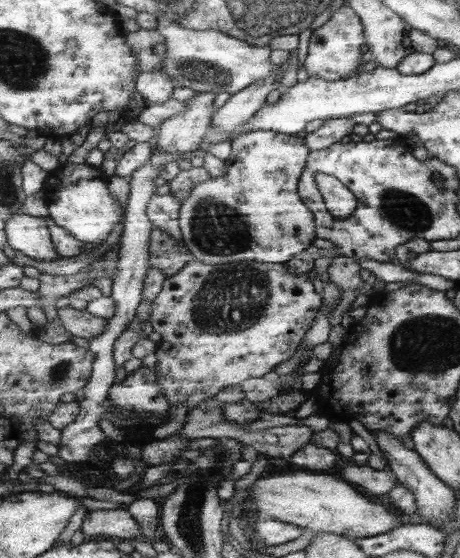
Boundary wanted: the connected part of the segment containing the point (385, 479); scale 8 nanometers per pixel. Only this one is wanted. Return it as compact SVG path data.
M344 463L340 469L342 478L350 483L360 485L374 496L390 493L396 487L397 477L390 470L379 470L367 463Z

